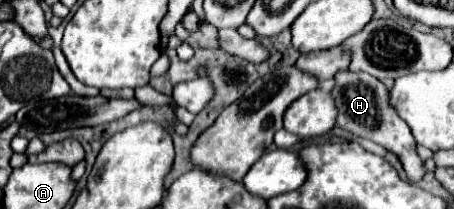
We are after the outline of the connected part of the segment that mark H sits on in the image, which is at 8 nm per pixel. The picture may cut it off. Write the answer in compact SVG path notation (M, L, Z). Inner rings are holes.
M340 70L340 74L336 74L334 80L336 80L336 86L332 90L332 98L338 108L336 124L344 130L350 130L350 132L354 132L362 138L368 138L368 140L384 146L386 150L394 152L402 160L408 180L412 180L412 182L420 180L424 176L424 162L416 154L416 142L412 138L412 132L408 130L408 124L404 120L400 120L396 110L392 110L392 106L388 104L390 90L380 80L376 80L364 72L356 74L350 70Z

